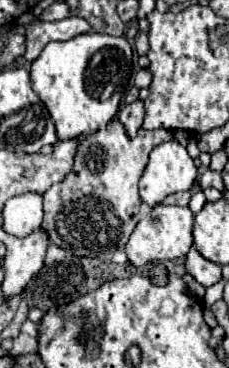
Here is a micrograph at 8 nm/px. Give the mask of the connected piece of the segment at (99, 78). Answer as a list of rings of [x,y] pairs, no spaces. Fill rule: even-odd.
[[[87,32],[79,34],[71,40],[63,42],[49,42],[43,52],[39,54],[37,60],[31,62],[31,86],[35,94],[43,100],[47,106],[59,140],[75,140],[81,136],[89,136],[97,132],[101,126],[107,126],[119,108],[119,102],[123,94],[129,88],[129,78],[133,70],[133,50],[127,42],[125,36],[109,36],[109,34],[97,34],[97,32]]]

